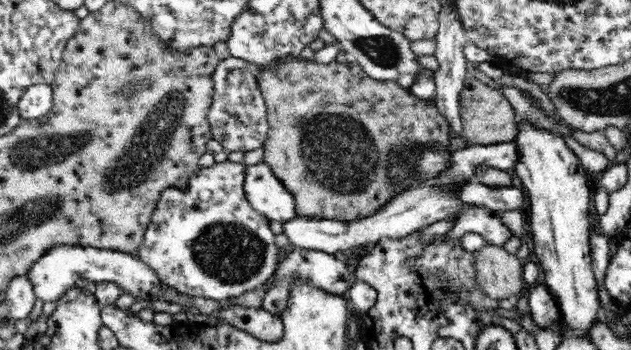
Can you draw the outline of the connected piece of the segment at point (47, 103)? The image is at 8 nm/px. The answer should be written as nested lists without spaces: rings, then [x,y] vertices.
[[[30,85],[18,101],[18,113],[23,120],[41,118],[52,108],[52,103],[52,87],[50,85]]]

